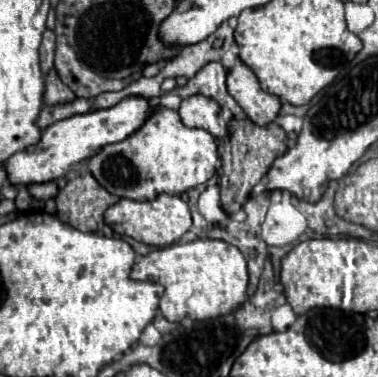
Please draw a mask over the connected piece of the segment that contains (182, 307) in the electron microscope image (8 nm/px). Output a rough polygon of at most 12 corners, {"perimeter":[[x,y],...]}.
{"perimeter":[[224,240],[152,250],[132,280],[164,286],[170,322],[246,300],[246,260]]}

